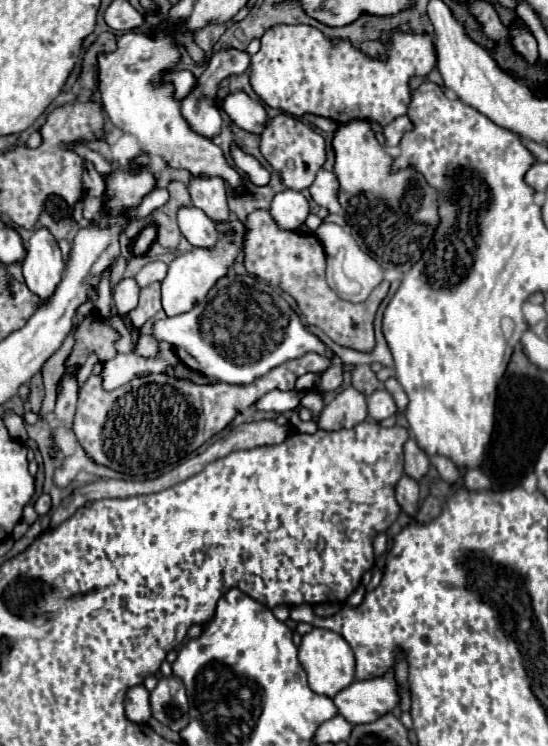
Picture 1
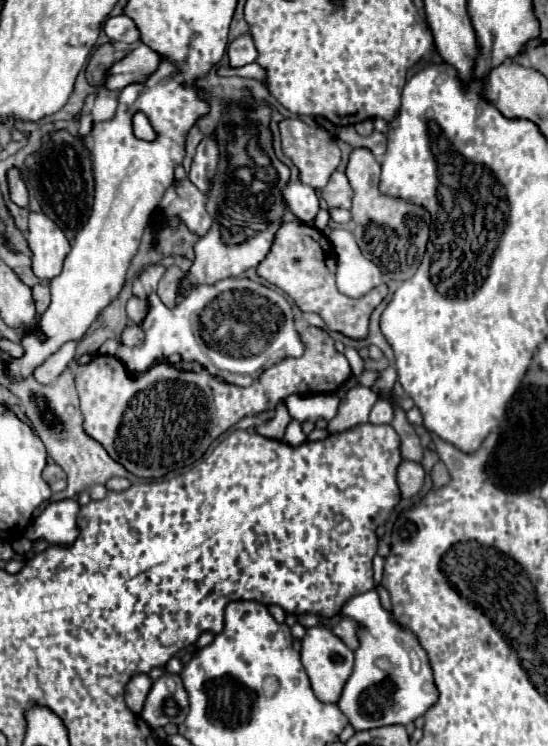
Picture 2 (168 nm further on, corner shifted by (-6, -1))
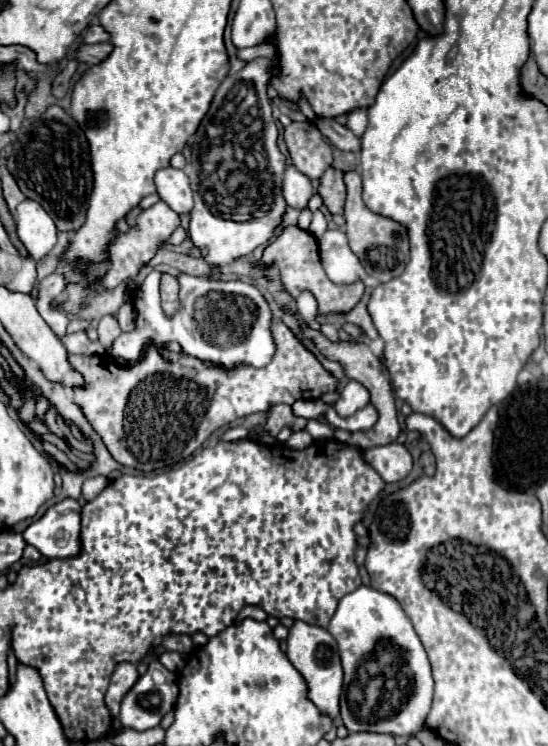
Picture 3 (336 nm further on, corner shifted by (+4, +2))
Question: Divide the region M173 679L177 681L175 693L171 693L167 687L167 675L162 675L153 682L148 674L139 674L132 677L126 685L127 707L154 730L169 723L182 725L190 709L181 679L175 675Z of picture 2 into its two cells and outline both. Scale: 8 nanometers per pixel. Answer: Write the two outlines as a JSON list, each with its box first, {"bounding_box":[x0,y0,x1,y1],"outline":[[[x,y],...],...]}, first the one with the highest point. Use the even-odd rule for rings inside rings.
[{"bounding_box":[125,674,153,716],"outline":[[[148,674],[135,675],[135,677],[132,677],[129,683],[127,683],[125,702],[127,702],[127,707],[129,707],[135,715],[140,716],[140,713],[143,711],[147,694],[149,694],[153,683],[153,680],[150,679]]]},{"bounding_box":[140,675,190,730],"outline":[[[162,675],[160,679],[154,681],[147,694],[140,717],[154,730],[169,723],[182,725],[190,709],[187,692],[183,689],[181,679],[175,675],[173,679],[177,681],[175,693],[171,693],[167,687],[167,675]]]}]

